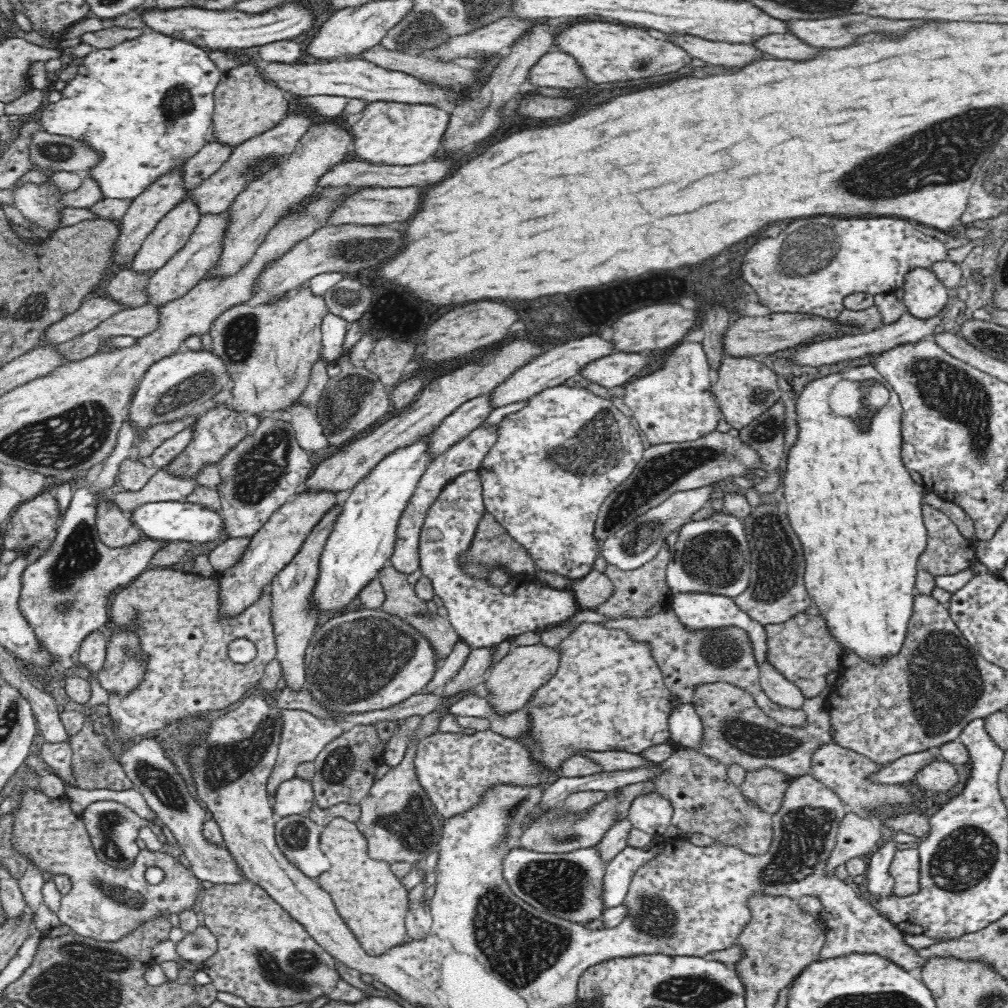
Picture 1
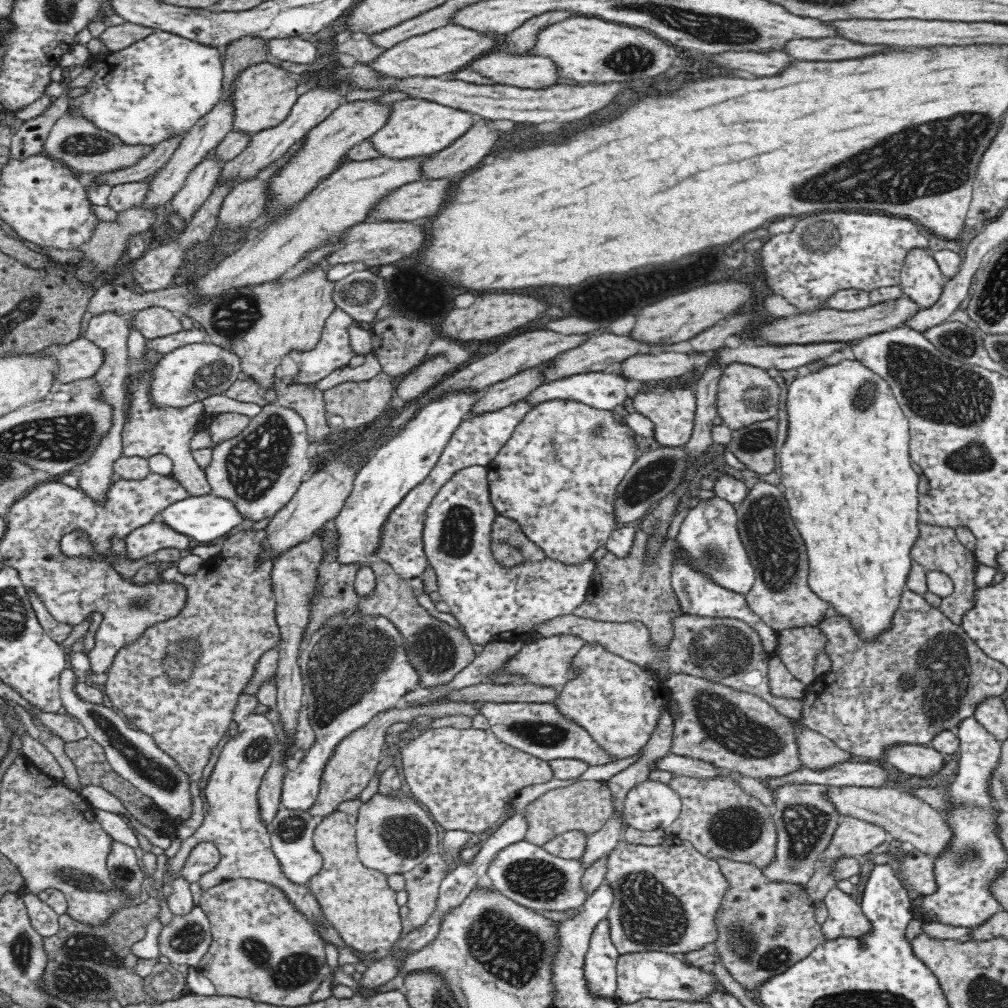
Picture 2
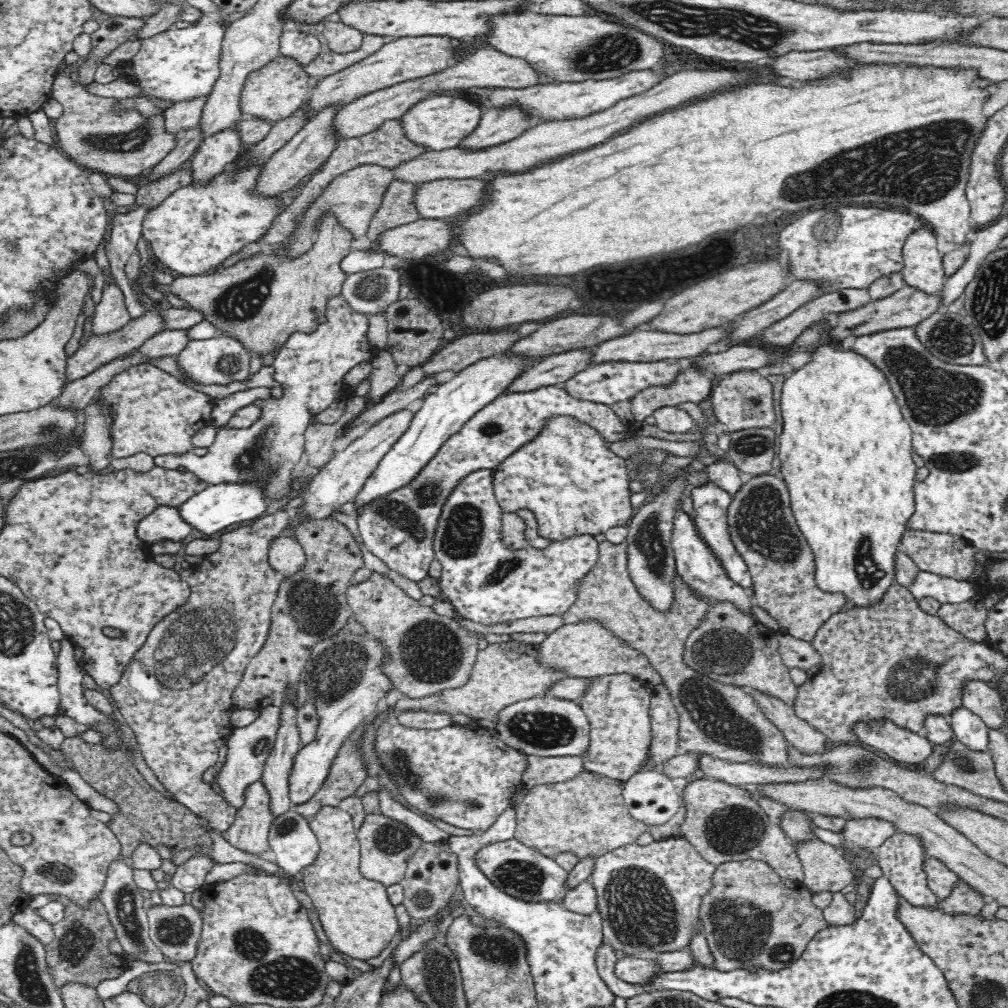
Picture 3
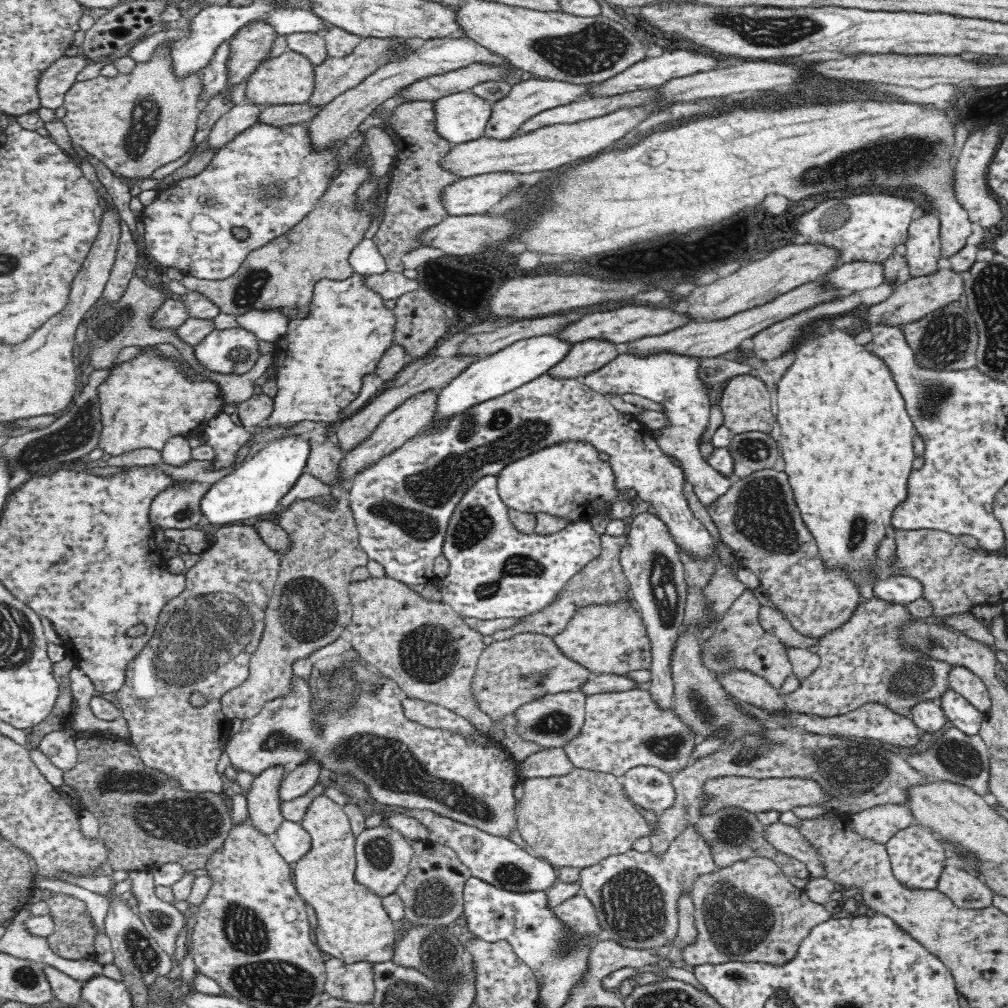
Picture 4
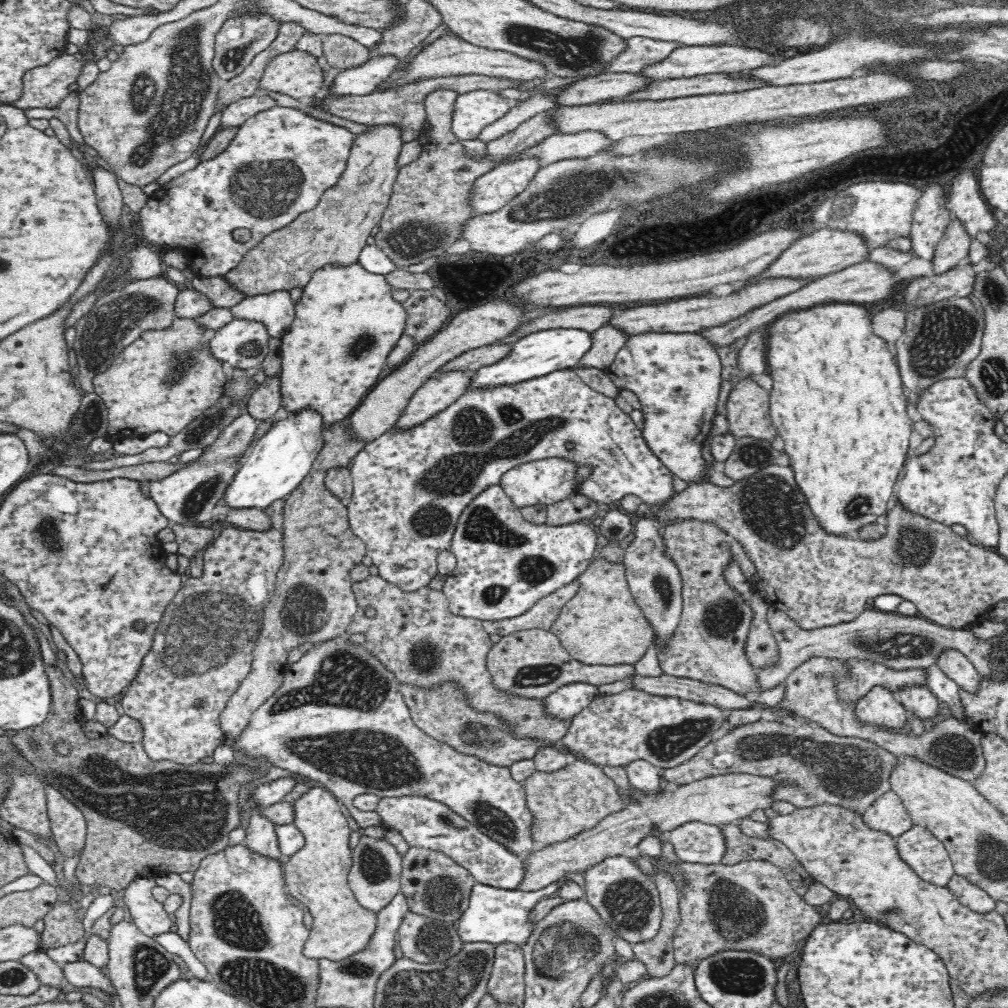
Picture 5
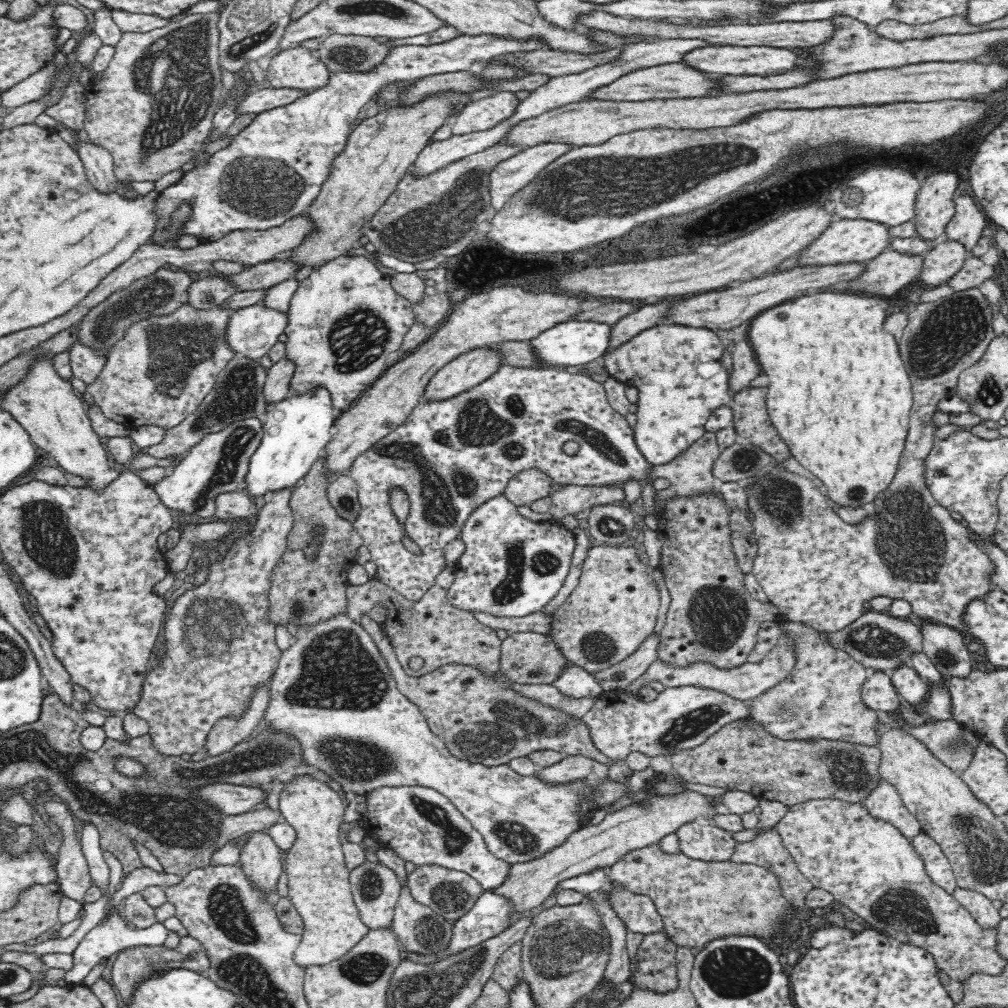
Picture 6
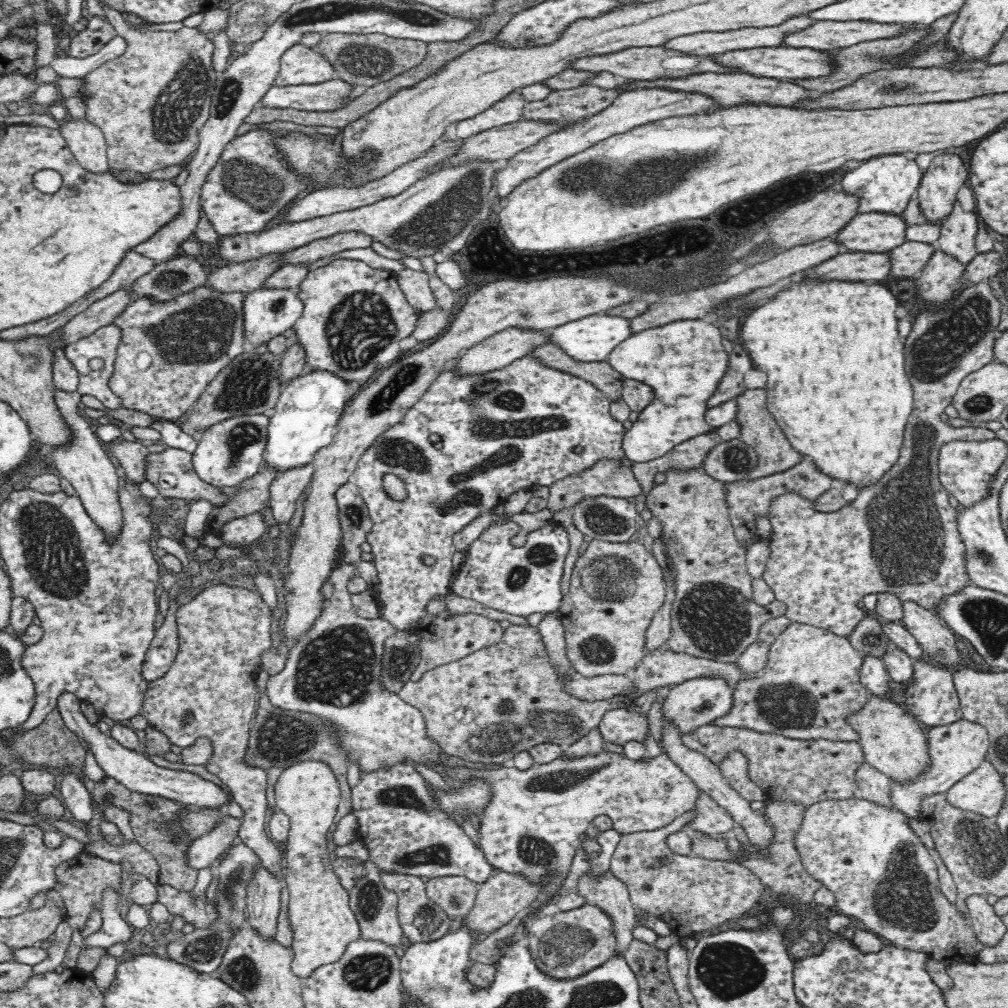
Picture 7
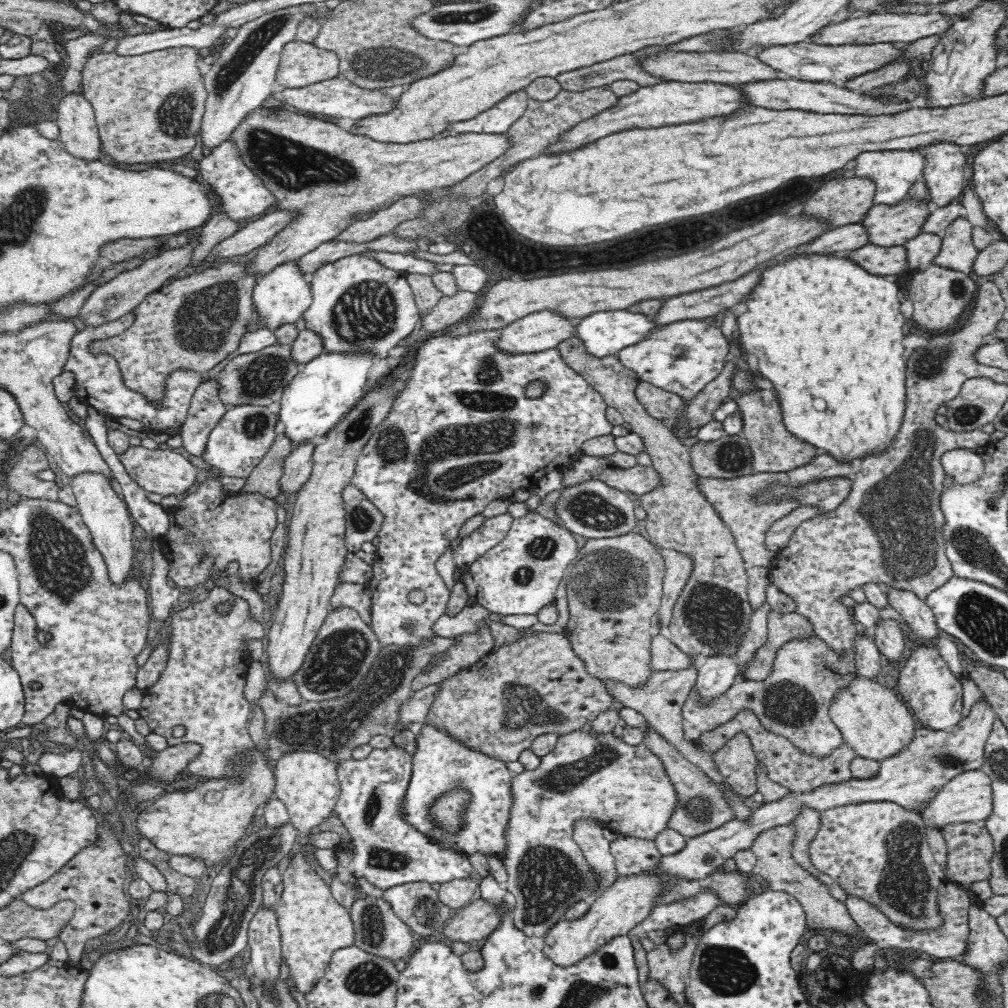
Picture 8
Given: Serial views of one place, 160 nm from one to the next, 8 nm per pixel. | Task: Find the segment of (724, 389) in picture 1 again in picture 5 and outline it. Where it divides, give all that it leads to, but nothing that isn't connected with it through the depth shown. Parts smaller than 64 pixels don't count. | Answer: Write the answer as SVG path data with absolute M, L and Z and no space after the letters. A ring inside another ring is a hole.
M752 377L740 380L731 390L726 402L727 418L730 422L729 431L738 438L752 437L770 441L772 443L778 436L776 427L772 424L769 415L769 390L762 388Z

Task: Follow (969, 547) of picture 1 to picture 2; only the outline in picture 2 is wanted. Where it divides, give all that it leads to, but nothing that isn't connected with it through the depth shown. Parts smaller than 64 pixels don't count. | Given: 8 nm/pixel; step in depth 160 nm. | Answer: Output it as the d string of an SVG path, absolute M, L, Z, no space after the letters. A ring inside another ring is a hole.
M919 523L919 539L911 549L913 562L922 565L926 571L940 571L947 574L954 583L954 590L948 598L941 600L939 610L957 626L964 626L964 616L976 606L976 585L975 568L977 559L975 554L968 551L964 545L958 541L955 530L950 527L940 528L926 523Z

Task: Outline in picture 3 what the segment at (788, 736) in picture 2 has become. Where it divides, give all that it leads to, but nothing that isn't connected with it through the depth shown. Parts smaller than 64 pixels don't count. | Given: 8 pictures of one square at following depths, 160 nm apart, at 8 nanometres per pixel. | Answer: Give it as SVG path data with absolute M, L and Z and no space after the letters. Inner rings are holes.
M601 538L599 551L598 562L584 574L584 578L580 578L574 603L567 612L560 615L563 625L594 618L594 621L602 623L630 647L646 655L670 689L679 714L680 751L714 754L719 759L732 763L761 760L765 764L784 764L788 760L787 739L774 723L764 716L746 690L714 680L704 671L697 672L684 663L685 645L690 634L706 622L708 612L720 600L704 599L680 576L676 576L672 581L676 592L672 612L657 612L641 598L632 579L628 577L626 545L612 544Z

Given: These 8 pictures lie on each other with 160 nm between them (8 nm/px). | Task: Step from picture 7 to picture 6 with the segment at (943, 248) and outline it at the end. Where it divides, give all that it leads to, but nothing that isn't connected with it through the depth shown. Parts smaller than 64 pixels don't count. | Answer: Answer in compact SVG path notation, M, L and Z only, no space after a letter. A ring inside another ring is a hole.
M971 194L956 197L953 201L955 213L946 225L943 238L962 243L967 254L972 254L981 237L982 229L986 226L986 215Z

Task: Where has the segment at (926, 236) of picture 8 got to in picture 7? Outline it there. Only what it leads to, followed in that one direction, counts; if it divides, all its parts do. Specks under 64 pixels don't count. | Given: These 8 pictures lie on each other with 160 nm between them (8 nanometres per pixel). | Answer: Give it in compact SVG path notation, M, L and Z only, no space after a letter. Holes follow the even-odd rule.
M907 240L904 244L897 246L890 251L890 259L892 259L890 278L895 280L918 276L936 249L936 244L918 242L917 240Z

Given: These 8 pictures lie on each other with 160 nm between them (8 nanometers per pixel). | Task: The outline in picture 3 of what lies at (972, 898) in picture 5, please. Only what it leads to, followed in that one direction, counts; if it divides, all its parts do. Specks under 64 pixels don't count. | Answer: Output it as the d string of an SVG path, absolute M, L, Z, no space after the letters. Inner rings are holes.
M928 857L925 860L925 869L926 875L928 875L928 886L931 888L931 891L937 896L939 900L948 898L951 895L953 888L960 883L966 883L966 885L968 885L972 891L978 893L978 895L982 896L982 898L985 898L984 894L979 892L979 890L973 888L973 886L970 884L967 884L967 882L963 882L962 879L960 879L958 875L954 873L954 871L949 869L949 866L946 866L942 861L939 861L934 857Z

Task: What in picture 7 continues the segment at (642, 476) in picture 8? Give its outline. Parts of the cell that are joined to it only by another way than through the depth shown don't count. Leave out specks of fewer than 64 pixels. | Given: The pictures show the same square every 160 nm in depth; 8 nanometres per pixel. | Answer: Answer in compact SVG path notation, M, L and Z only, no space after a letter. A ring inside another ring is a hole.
M600 458L598 462L594 462L590 468L582 470L580 474L570 474L570 476L566 476L566 478L562 478L562 480L558 480L550 485L547 508L553 512L562 510L562 508L570 509L578 500L590 498L590 496L600 496L600 494L631 500L632 497L638 498L642 491L642 485L638 482L636 475L630 467L623 465L618 460Z

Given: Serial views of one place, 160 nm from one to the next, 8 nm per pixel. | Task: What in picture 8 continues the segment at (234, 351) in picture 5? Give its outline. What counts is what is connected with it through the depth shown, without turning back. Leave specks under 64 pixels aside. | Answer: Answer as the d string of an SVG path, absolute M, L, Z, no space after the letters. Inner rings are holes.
M300 259L280 264L258 278L253 290L253 303L259 320L265 324L266 329L275 330L281 324L298 322L310 306L313 299L311 279L301 270L299 264Z

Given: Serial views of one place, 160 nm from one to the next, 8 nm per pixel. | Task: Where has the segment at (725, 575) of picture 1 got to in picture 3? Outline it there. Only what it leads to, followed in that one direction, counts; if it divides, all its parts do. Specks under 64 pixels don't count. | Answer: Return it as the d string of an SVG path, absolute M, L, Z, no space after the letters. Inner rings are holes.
M708 480L699 486L693 486L690 492L693 500L692 517L695 520L696 528L699 535L707 542L707 545L714 551L719 562L723 564L727 575L738 585L744 588L753 586L753 578L749 571L748 565L744 563L744 559L738 555L738 551L734 549L732 541L730 541L730 533L728 533L728 525L726 525L726 510L732 502L732 495L720 488L714 482Z

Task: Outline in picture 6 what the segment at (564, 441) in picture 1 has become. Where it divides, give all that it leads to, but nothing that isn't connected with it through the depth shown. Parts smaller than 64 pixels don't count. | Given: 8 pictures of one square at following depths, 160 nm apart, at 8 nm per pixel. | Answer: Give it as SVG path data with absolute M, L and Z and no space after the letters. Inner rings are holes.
M530 469L509 480L504 495L514 506L531 506L540 498L549 496L550 486L550 477L538 469Z

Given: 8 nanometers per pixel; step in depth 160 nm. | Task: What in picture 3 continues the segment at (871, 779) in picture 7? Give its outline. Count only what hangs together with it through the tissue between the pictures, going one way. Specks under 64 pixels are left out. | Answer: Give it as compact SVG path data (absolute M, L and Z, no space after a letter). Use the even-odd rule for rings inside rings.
M856 818L847 820L840 834L851 844L866 850L876 850L897 830L893 822L883 818Z

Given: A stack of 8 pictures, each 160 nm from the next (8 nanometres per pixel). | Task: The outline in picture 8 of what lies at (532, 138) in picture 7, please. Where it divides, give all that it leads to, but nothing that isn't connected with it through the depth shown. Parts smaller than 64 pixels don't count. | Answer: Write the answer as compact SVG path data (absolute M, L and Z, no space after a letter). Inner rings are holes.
M263 104L258 106L258 108L254 108L252 113L243 120L243 122L240 122L240 124L236 126L236 129L230 134L228 142L235 144L237 152L239 153L240 158L242 158L244 165L248 167L257 178L259 178L263 183L263 186L274 196L275 211L286 211L292 215L292 220L290 220L282 230L278 230L278 234L274 234L265 245L262 245L257 249L258 254L256 254L256 257L252 260L249 272L255 274L258 278L268 274L270 270L278 267L280 264L299 260L302 256L305 256L312 250L318 248L322 243L336 239L337 236L343 230L346 230L346 227L349 227L352 223L370 218L378 211L384 210L386 207L389 207L392 203L395 203L402 198L413 195L428 194L433 191L446 189L447 187L456 185L458 182L470 177L474 172L485 167L489 162L502 157L502 154L505 154L505 151L510 149L509 138L506 137L505 134L446 134L445 136L439 135L434 138L407 144L378 142L378 140L371 140L370 137L346 132L346 130L343 130L336 124L332 124L332 122L316 119L311 116L306 117L302 116L302 114L296 114L296 112L287 109L287 106L285 108L280 108L280 110L270 110L263 106Z

